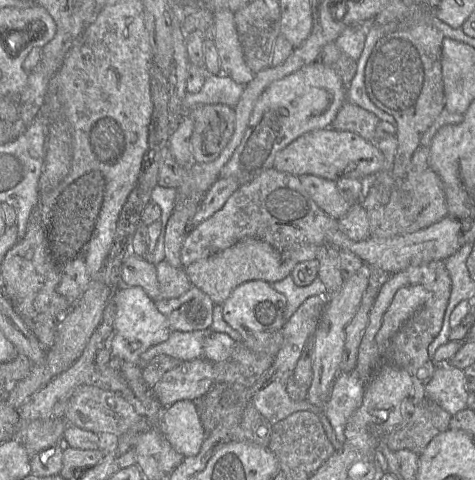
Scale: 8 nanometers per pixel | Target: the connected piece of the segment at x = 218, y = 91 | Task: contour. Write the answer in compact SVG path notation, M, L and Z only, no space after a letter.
M206 74L202 89L197 93L186 93L183 112L205 104L225 104L234 108L244 92L245 86L236 83L225 74Z

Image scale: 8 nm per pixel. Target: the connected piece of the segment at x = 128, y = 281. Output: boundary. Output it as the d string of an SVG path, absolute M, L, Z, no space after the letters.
M129 254L121 269L121 283L125 286L141 287L153 300L161 300L156 265L144 257Z

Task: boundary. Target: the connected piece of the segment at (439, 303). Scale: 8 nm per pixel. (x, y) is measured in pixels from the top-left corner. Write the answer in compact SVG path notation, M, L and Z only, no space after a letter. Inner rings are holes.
M442 260L411 266L389 276L386 282L380 287L371 307L369 321L359 346L355 371L363 382L367 383L383 362L391 363L406 370L412 377L411 401L407 403L407 407L409 406L409 409L413 409L415 405L426 398L426 385L431 380L437 367L437 364L429 357L428 346L441 330L450 296L450 289L451 279L445 267L445 262ZM411 286L424 287L429 293L429 299L403 324L391 338L387 346L381 348L377 344L375 337L381 327L384 314L397 291L401 288Z

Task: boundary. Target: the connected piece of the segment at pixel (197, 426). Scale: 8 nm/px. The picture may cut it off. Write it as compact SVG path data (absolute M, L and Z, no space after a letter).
M189 400L177 401L163 410L160 430L185 458L197 455L206 438L196 404Z

